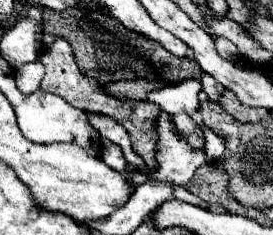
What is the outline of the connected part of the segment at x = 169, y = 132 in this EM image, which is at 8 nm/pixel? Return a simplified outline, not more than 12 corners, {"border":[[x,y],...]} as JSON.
{"border":[[170,115],[156,121],[158,171],[150,179],[186,185],[206,147],[178,139]]}

